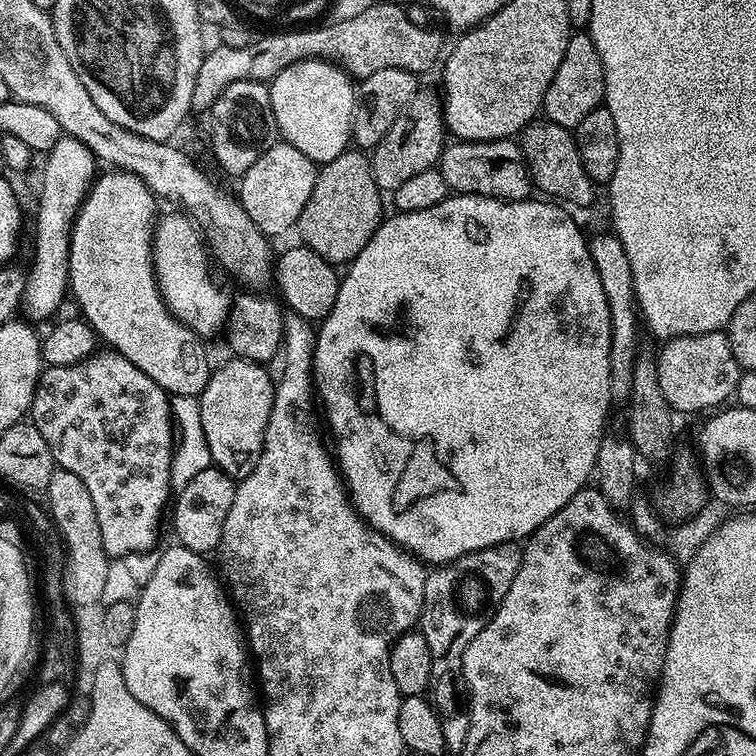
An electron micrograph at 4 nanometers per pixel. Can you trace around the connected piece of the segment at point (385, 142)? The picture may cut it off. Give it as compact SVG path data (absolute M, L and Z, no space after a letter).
M417 91L411 102L404 105L403 112L390 126L390 130L371 149L372 173L374 182L379 186L381 193L395 192L406 178L414 178L414 174L422 174L422 170L433 167L439 161L442 149L445 147L446 129L442 115L442 100L432 92Z

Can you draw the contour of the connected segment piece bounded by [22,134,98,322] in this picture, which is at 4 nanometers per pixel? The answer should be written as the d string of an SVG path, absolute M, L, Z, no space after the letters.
M61 135L58 143L46 154L44 164L43 199L36 214L36 254L24 282L22 312L29 321L51 321L60 308L64 296L69 295L68 251L72 245L72 221L80 210L80 204L88 195L97 175L98 160L82 141Z

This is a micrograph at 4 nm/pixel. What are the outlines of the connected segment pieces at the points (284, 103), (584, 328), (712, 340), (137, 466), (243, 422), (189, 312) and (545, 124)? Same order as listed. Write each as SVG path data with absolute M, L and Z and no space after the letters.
M303 60L294 66L286 66L270 82L268 89L270 106L274 110L276 131L287 143L294 145L316 165L325 164L338 154L349 151L352 140L352 118L356 115L358 88L353 77L339 64L327 60Z
M450 194L450 195L449 195L449 196L447 196L447 198L446 198L446 199L444 199L444 200L443 200L443 201L442 201L442 202L438 202L438 206L430 206L430 210L418 210L418 211L417 211L417 212L396 212L396 213L395 213L395 214L392 214L392 217L390 217L390 218L389 218L389 220L388 220L388 217L387 217L387 219L385 219L385 220L384 220L384 221L383 221L383 223L381 223L381 225L380 225L380 227L379 227L379 228L377 228L377 229L376 229L376 233L374 233L374 234L373 234L373 236L372 236L372 237L371 237L371 238L370 238L370 242L366 242L366 246L365 246L365 247L364 247L364 249L363 249L363 250L361 250L361 252L359 252L359 254L357 254L357 256L355 256L355 257L354 257L354 258L353 258L353 260L351 260L351 262L350 262L350 263L349 263L349 264L348 264L348 265L347 265L347 268L346 268L346 271L348 271L348 273L347 273L347 272L346 272L346 271L345 271L345 272L344 272L344 273L343 273L343 276L342 276L342 279L341 279L341 281L340 281L340 289L339 289L339 290L338 290L338 298L334 298L334 310L333 310L333 311L332 311L332 312L331 312L331 314L329 314L329 316L328 316L328 317L327 317L327 318L326 318L326 319L324 319L324 320L323 320L323 321L322 321L322 323L321 323L321 324L320 324L320 325L319 325L319 328L318 328L318 331L317 331L317 332L316 332L316 333L315 333L315 338L316 338L316 348L315 348L315 350L314 350L314 351L313 351L313 352L312 352L312 374L313 374L313 377L314 377L314 392L315 392L315 395L316 395L316 396L317 396L317 397L318 397L318 400L319 400L319 403L320 403L320 400L321 400L321 402L322 402L322 403L324 403L324 416L325 416L325 418L326 418L326 419L328 419L328 428L329 428L329 430L330 430L330 431L332 431L332 440L333 440L333 442L334 442L334 443L336 443L336 448L335 448L335 447L334 447L334 459L335 459L335 461L336 461L336 463L337 463L337 465L338 465L338 467L339 467L339 469L340 469L340 475L341 475L341 476L343 476L343 478L344 478L344 482L345 482L345 485L346 485L346 487L347 487L347 490L348 490L348 495L349 495L349 497L350 497L350 499L351 499L351 502L352 502L352 504L353 504L353 505L354 505L354 506L355 506L355 507L356 507L356 510L357 510L357 512L359 512L359 514L360 514L360 516L361 516L361 517L362 517L362 519L363 519L363 520L365 520L365 522L367 522L367 523L368 523L368 527L370 527L370 528L374 528L374 529L376 529L376 531L378 531L378 532L381 532L381 533L382 533L382 535L384 535L384 536L386 536L386 537L388 537L388 539L390 539L390 540L393 540L393 541L394 541L394 543L395 543L395 544L398 544L398 545L400 545L400 547L401 547L401 548L403 548L403 549L404 549L404 551L406 551L406 552L411 552L411 553L412 553L412 555L413 555L413 556L415 556L415 557L416 557L416 559L417 559L417 560L419 560L419 561L421 561L421 562L423 562L423 563L424 563L424 564L425 564L425 565L428 565L428 566L439 566L439 565L442 565L442 564L448 564L448 563L450 563L450 562L451 562L451 561L452 561L452 560L457 560L457 559L458 559L458 558L462 558L462 557L463 557L463 556L465 556L465 555L466 555L466 554L470 554L470 553L471 553L471 552L473 552L473 551L474 551L474 550L482 550L482 549L483 549L483 548L489 548L489 547L490 547L490 546L498 546L498 545L499 545L499 544L510 544L510 543L513 543L513 542L520 542L520 541L523 541L523 540L524 540L524 539L525 539L525 538L527 538L527 537L529 537L529 536L531 536L531 535L532 535L532 533L534 533L534 532L537 532L537 530L539 530L539 528L540 528L540 527L541 527L541 526L542 526L542 525L544 525L544 524L545 524L545 523L546 523L546 521L548 521L548 520L549 520L549 518L551 518L551 516L553 516L553 515L554 515L554 514L558 514L558 510L562 510L562 506L566 506L566 502L570 502L570 498L574 498L574 494L578 494L578 493L579 493L579 492L580 492L580 491L582 491L582 489L584 489L584 487L585 487L585 486L586 486L586 485L587 485L587 484L588 484L588 483L589 483L589 481L591 481L591 480L592 480L592 479L593 479L593 476L594 476L594 473L595 473L595 471L596 471L596 459L597 459L597 458L598 458L598 452L599 452L599 446L600 446L600 443L601 443L601 442L602 442L602 440L603 440L603 438L604 438L604 436L605 436L605 435L606 435L606 429L607 429L607 428L608 428L608 427L606 427L606 426L607 426L607 424L608 424L608 407L610 407L610 406L612 406L612 407L613 407L613 404L614 404L614 401L613 401L613 398L612 398L612 367L611 367L611 366L610 366L610 306L609 306L609 305L608 305L608 303L607 303L607 302L606 302L606 293L605 293L605 292L603 292L603 290L602 290L602 278L598 278L598 270L594 270L594 258L590 258L590 250L589 250L589 249L588 249L588 240L587 240L587 239L586 239L586 235L585 235L585 236L584 236L584 232L583 232L583 230L582 230L582 229L580 229L580 228L579 228L579 226L578 226L578 225L576 225L576 224L575 224L575 222L574 222L574 221L572 221L572 220L571 220L571 218L570 218L570 217L568 217L568 216L567 216L567 214L566 214L566 213L564 213L564 212L563 212L563 210L564 210L564 211L565 211L565 209L564 209L564 208L563 208L563 207L561 207L561 205L560 205L560 204L559 204L559 203L556 203L556 202L549 202L549 201L548 201L548 200L547 200L547 199L544 199L544 198L529 198L529 199L526 199L526 200L495 200L495 199L494 199L494 198L490 198L490 197L489 197L489 196L465 196L465 195L463 195L463 194Z
M723 331L698 333L696 336L674 336L665 344L668 345L658 352L658 377L662 393L673 413L707 413L727 405L735 397L742 369L734 358L728 337Z
M97 350L74 366L48 366L43 369L36 386L36 397L32 400L30 420L42 438L46 438L46 446L50 446L57 465L70 470L70 474L78 474L86 490L90 490L106 554L115 558L153 551L160 536L160 519L163 516L165 519L174 492L170 482L174 429L169 393L164 392L154 378L142 374L142 370L138 370L138 366L122 354Z
M228 358L217 372L215 369L209 375L206 386L199 394L206 446L210 446L213 465L221 468L227 476L248 476L262 454L266 422L270 422L276 393L274 376L268 370L265 365L249 360Z
M180 214L161 215L154 228L154 263L156 265L156 280L160 283L160 293L166 302L168 309L181 320L190 330L194 330L201 338L209 338L216 331L225 327L228 319L230 307L229 297L224 297L222 293L216 292L212 285L212 280L208 277L208 268L204 265L204 260L200 257L202 250L202 240L197 229L191 223L186 226L180 224Z
M537 118L525 126L518 137L518 143L524 160L528 163L528 173L532 175L537 193L565 205L588 204L595 198L597 185L593 184L590 174L586 174L575 135L569 129L558 126L547 118Z

